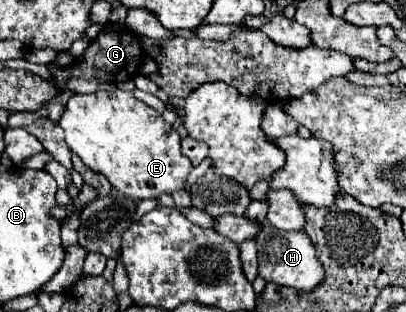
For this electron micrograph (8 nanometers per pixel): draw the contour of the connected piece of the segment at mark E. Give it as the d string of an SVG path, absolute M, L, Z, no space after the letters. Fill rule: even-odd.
M116 88L116 90L100 90L96 94L72 94L58 124L64 128L66 144L70 146L72 152L78 154L88 168L92 168L98 174L104 174L116 190L120 190L126 196L132 196L134 200L160 198L162 194L182 190L186 176L192 170L192 162L180 152L178 132L170 124L166 124L156 110L136 100L132 92Z

